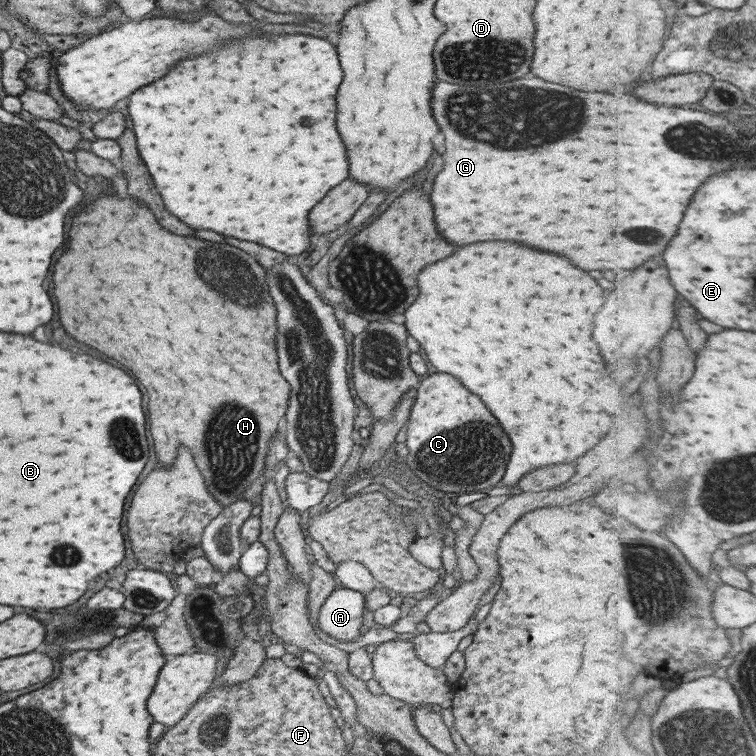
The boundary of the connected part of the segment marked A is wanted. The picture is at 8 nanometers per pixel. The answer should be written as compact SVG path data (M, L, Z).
M337 586L318 610L317 627L330 638L350 642L362 635L364 596Z

